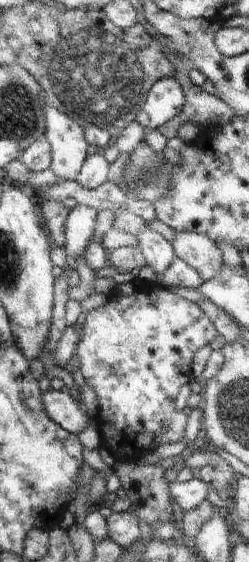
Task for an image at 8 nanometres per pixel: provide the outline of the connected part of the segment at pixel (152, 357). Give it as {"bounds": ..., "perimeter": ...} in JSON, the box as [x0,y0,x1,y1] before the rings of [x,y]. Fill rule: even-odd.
{"bounds":[76,278,218,463],"perimeter":[[[135,278],[117,285],[107,296],[107,302],[90,310],[84,321],[76,350],[80,360],[78,368],[85,383],[94,389],[98,398],[99,408],[94,422],[104,438],[102,447],[112,452],[116,460],[135,463],[159,444],[176,443],[185,436],[188,416],[177,408],[176,398],[185,384],[195,380],[191,370],[194,354],[209,345],[218,333],[198,304],[160,286],[156,281]],[[162,421],[170,423],[168,429],[162,428]]]}

